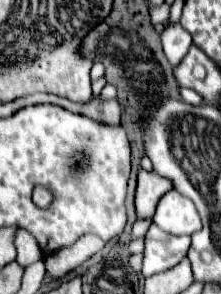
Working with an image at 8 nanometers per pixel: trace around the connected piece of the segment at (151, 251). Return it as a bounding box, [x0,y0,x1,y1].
[143,222,191,276]

